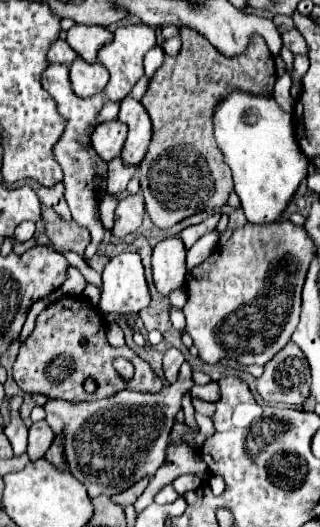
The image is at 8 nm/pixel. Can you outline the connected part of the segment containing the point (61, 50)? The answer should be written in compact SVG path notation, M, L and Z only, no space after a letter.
M58 39L50 51L48 51L48 61L50 63L64 63L64 65L72 65L72 61L78 57L78 53L62 39Z

